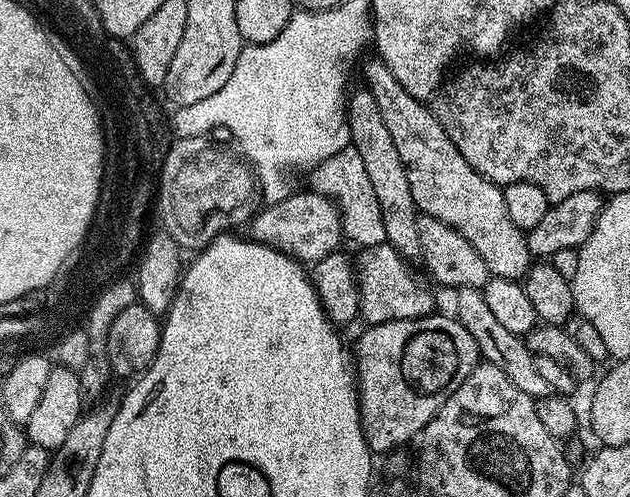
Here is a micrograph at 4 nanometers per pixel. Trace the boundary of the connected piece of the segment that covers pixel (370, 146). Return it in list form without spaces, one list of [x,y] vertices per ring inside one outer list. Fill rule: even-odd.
[[[358,87],[358,91],[350,90],[345,100],[349,141],[355,153],[359,153],[359,158],[363,160],[367,177],[371,180],[371,190],[379,201],[379,213],[383,213],[385,242],[390,243],[405,259],[420,260],[421,238],[417,224],[419,212],[415,205],[415,197],[411,197],[411,181],[407,181],[403,157],[399,157],[395,141],[391,141],[391,132],[387,130],[387,125],[383,121],[383,113],[379,113],[379,105],[375,105],[375,97],[369,92],[368,87]]]

